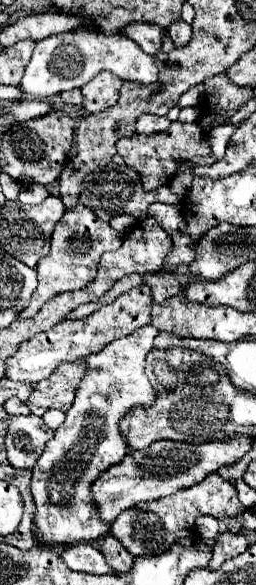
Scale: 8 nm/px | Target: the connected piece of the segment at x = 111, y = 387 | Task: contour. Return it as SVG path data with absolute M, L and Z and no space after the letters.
M143 326L85 358L89 370L77 388L73 406L67 410L67 420L55 430L55 438L47 442L45 452L33 468L31 492L37 506L35 536L45 546L91 542L109 534L111 524L99 518L99 510L91 502L91 482L103 470L119 464L127 454L127 444L117 422L131 408L149 406L157 398L145 374L145 356L153 348L157 332L155 326Z

